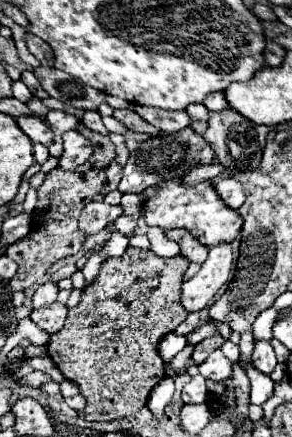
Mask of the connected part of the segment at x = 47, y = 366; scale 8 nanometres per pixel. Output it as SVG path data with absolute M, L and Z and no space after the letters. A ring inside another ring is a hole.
M31 357L29 363L31 363L33 369L37 369L37 371L41 371L41 373L47 373L47 375L51 377L51 381L55 381L55 383L59 383L59 385L65 381L63 373L55 367L55 363L51 363L49 357Z

